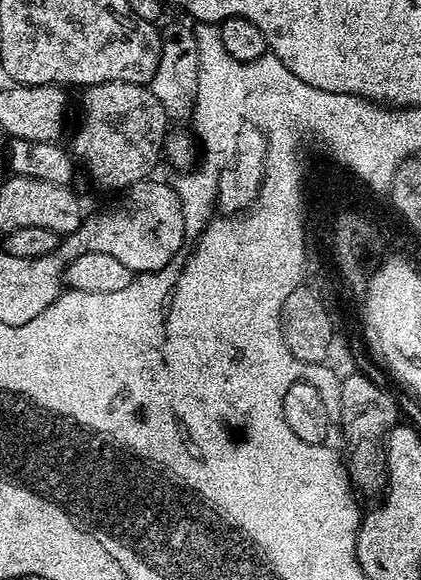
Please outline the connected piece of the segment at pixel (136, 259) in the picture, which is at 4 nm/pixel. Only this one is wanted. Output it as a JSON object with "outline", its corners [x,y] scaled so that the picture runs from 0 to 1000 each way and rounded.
{"outline":[[[349,307],[292,329],[271,348],[228,364],[221,371],[207,371],[176,402],[150,409],[147,417],[171,417],[190,424],[190,436],[245,434],[268,441],[314,466],[318,472],[352,471],[382,466],[428,434],[439,410],[439,374],[432,367],[432,352],[423,345],[420,331],[411,319]]]}

